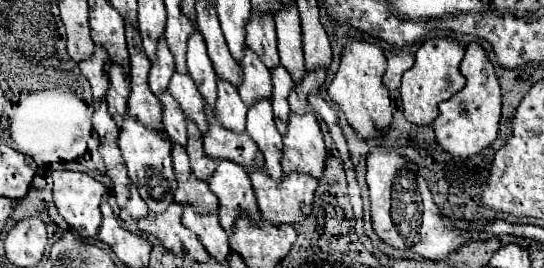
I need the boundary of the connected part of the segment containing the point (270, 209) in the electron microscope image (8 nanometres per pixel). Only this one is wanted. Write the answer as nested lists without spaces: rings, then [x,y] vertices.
[[[253,169],[249,173],[255,195],[257,195],[257,205],[261,211],[261,217],[269,223],[293,223],[293,225],[301,225],[305,221],[305,217],[311,213],[311,205],[313,205],[313,195],[317,189],[317,179],[313,179],[311,175],[299,175],[299,173],[291,173],[285,175],[283,181],[273,181],[269,179],[269,175],[265,175],[265,171],[261,169]]]

